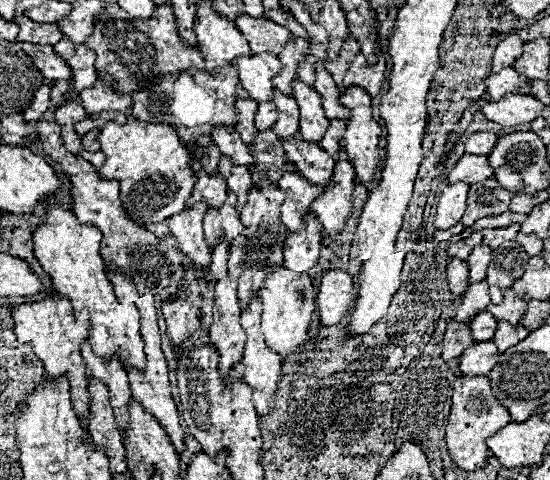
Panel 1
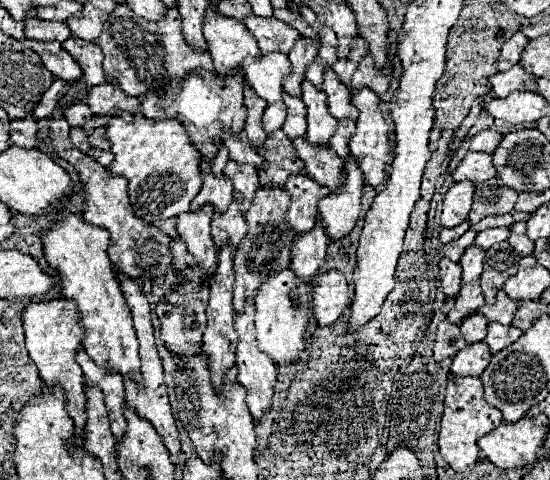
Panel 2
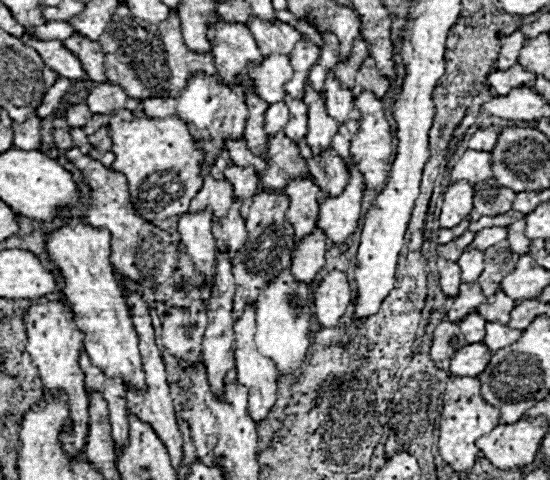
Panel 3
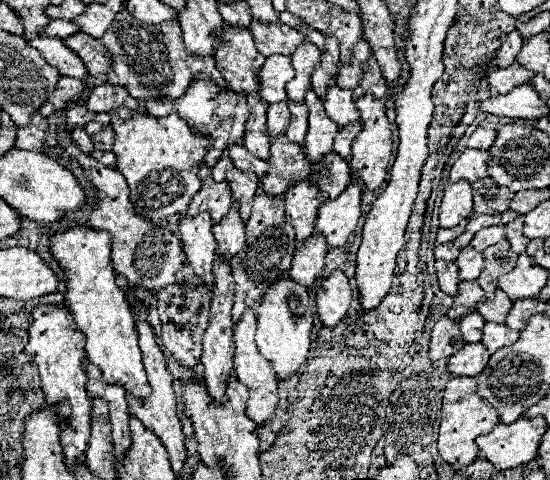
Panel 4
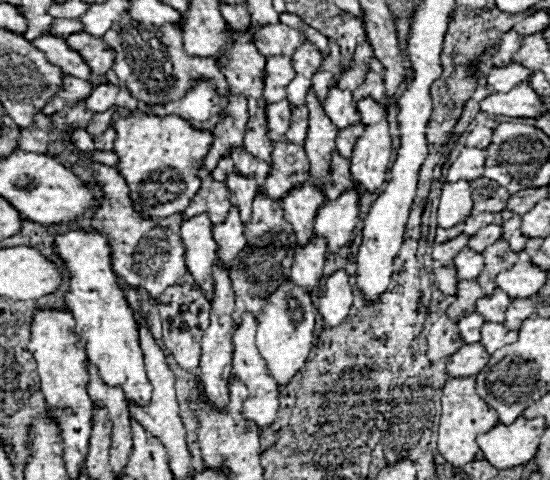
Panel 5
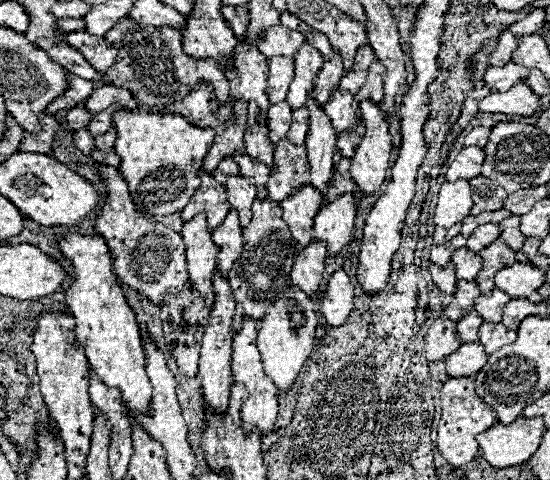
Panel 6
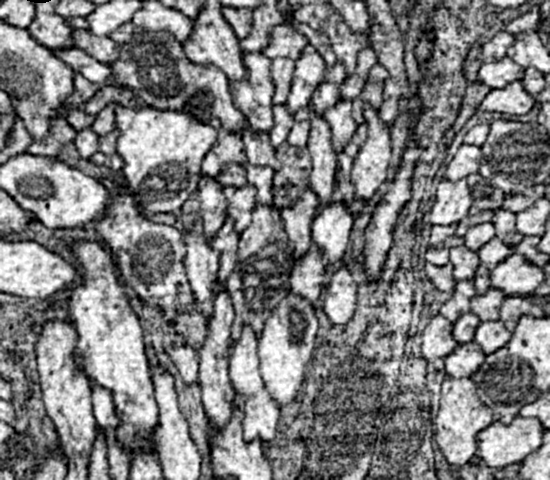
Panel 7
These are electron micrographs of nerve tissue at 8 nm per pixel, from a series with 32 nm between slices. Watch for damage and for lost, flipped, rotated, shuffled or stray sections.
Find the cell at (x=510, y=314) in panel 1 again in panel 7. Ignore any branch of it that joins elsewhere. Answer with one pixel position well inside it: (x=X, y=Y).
(x=486, y=308)

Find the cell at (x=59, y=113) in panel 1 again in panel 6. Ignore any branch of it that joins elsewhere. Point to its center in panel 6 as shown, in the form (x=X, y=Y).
(x=78, y=118)

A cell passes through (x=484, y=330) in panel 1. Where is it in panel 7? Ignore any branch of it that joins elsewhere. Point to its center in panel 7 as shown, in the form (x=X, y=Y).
(x=464, y=330)

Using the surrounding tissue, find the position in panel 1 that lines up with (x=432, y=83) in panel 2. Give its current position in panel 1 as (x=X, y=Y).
(x=425, y=84)

